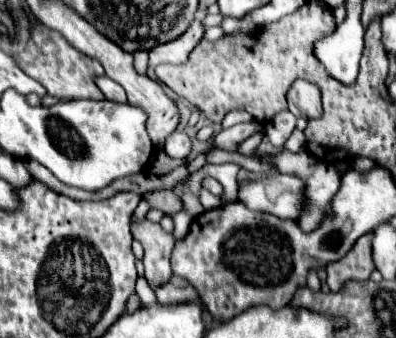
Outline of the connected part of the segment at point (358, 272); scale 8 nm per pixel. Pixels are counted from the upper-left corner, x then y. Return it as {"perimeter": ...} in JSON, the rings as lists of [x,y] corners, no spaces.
{"perimeter":[[[365,234],[339,262],[327,266],[327,286],[331,292],[337,292],[349,280],[369,280],[373,270],[375,266],[369,254],[369,234]]]}

